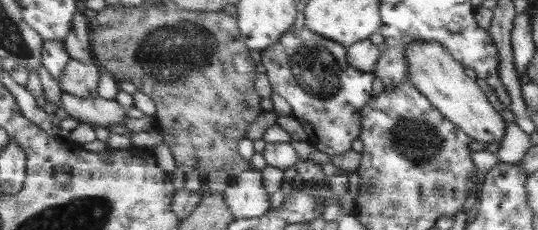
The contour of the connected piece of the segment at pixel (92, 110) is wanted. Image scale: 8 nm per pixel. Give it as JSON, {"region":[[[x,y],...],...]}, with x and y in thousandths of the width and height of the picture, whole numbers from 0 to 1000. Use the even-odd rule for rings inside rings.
{"region":[[[117,400],[112,461],[143,522],[177,530],[193,552],[206,539],[229,539],[230,513],[236,509],[234,478],[214,426],[201,435],[186,422],[149,426]]]}

